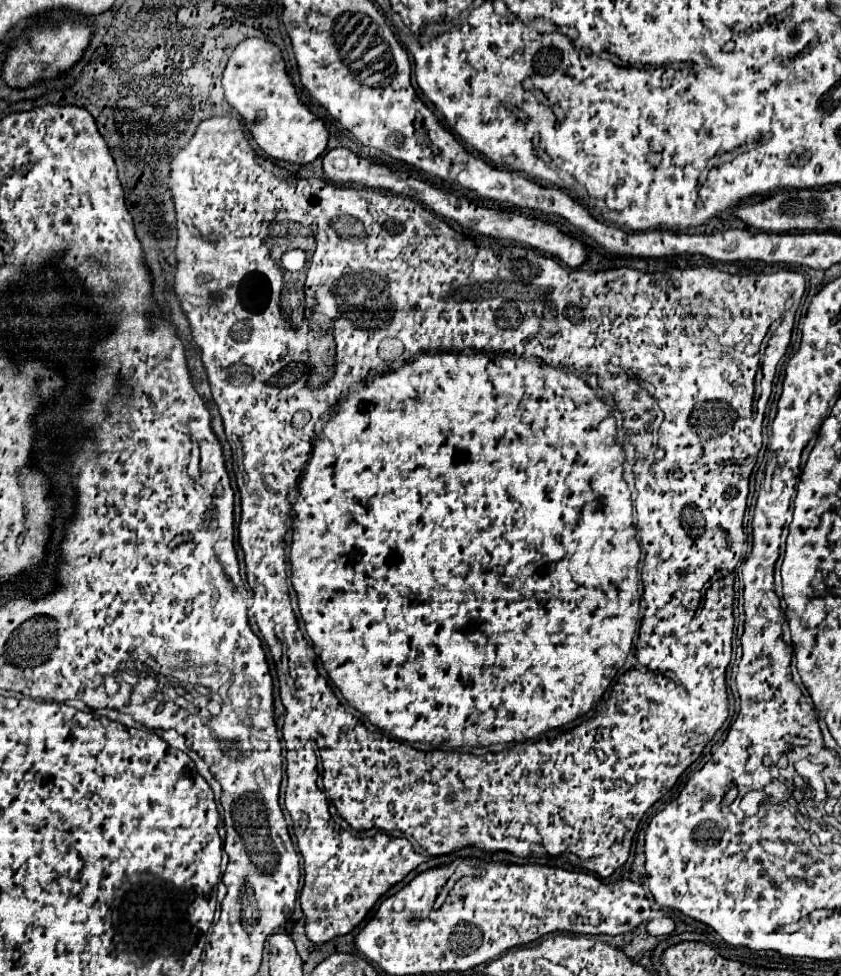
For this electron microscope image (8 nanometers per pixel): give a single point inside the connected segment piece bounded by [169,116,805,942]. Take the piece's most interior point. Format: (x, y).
(463, 552)

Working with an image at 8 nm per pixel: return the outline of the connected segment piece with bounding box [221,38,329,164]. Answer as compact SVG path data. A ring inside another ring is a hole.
M261 38L243 40L231 54L221 82L229 106L237 110L243 126L269 158L309 164L323 154L329 132L323 120L319 120L299 102L297 92L285 72L281 50L273 42Z

